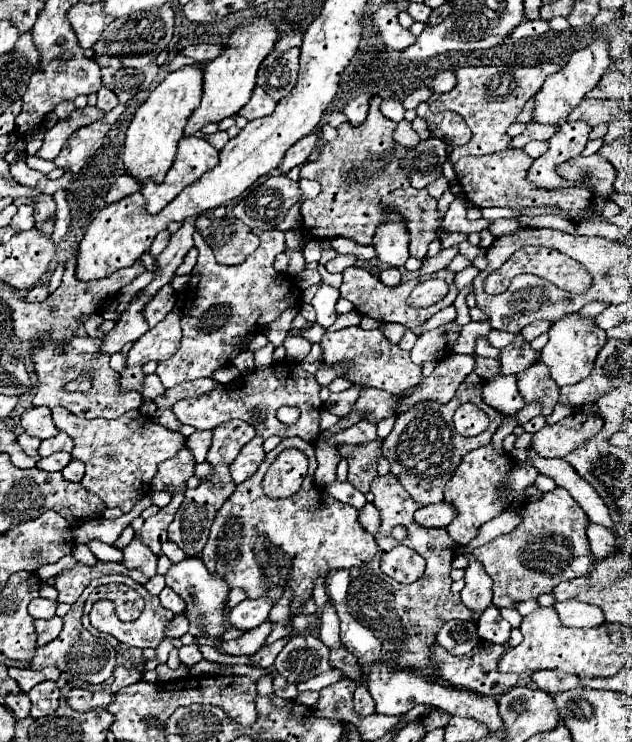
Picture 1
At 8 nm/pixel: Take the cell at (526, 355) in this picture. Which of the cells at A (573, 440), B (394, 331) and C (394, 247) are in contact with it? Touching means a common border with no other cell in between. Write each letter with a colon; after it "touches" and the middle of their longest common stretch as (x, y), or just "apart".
A: apart
B: apart
C: apart

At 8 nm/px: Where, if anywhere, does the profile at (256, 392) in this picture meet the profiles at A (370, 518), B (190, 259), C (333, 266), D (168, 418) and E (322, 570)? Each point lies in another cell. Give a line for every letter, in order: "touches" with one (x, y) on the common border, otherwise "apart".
A: apart
B: apart
C: apart
D: touches (176, 416)
E: touches (298, 436)

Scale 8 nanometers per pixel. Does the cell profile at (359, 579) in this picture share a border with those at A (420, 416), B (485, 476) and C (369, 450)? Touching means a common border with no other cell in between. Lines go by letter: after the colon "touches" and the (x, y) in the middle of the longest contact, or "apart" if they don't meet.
A: touches (404, 488)
B: touches (450, 535)
C: touches (371, 481)

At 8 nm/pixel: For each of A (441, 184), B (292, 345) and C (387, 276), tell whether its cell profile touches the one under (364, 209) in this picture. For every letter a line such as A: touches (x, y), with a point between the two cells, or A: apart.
A: touches (430, 194)
B: apart
C: apart

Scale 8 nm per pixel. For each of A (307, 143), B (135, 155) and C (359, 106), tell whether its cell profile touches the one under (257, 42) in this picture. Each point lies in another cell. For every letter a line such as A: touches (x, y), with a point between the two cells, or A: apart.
A: apart
B: touches (200, 98)
C: apart

